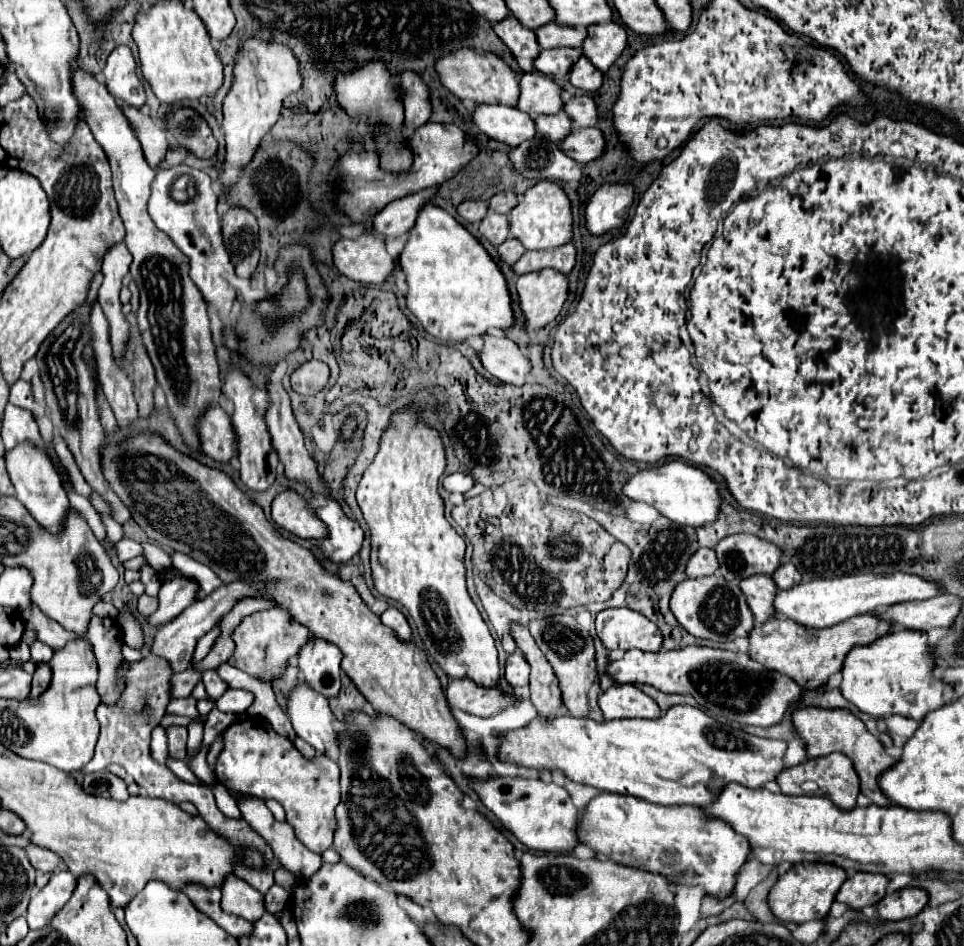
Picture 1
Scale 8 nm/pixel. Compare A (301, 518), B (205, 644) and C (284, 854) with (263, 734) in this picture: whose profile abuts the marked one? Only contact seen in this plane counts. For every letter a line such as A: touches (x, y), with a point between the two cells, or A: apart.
A: apart
B: apart
C: touches (300, 840)

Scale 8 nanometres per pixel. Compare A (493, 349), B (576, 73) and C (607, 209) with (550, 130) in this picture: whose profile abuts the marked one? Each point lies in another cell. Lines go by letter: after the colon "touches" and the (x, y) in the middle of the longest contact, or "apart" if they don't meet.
A: apart
B: apart
C: apart

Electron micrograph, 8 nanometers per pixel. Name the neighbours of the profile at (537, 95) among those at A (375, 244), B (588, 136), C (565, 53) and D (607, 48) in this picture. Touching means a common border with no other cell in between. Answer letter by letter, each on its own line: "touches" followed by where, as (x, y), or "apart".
A: apart
B: apart
C: touches (543, 74)
D: apart

